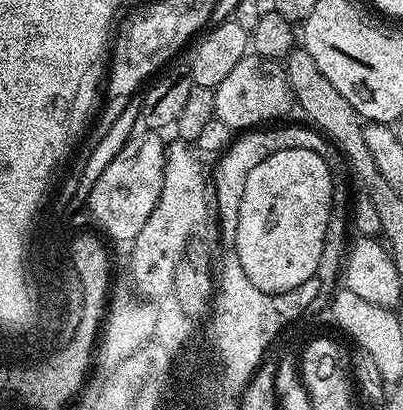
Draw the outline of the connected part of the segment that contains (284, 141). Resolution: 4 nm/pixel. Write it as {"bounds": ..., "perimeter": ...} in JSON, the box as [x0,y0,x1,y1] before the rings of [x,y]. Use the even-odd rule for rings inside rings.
{"bounds":[211,125,332,217],"perimeter":[[[271,125],[268,127],[257,127],[238,134],[228,148],[218,156],[218,163],[215,171],[211,173],[211,179],[215,181],[215,191],[213,190],[213,203],[216,212],[231,213],[237,217],[239,206],[243,199],[244,188],[247,183],[247,175],[251,173],[256,164],[261,163],[261,145],[265,145],[265,156],[269,156],[269,149],[273,145],[285,145],[287,150],[309,151],[309,145],[317,145],[317,154],[325,158],[332,148],[328,138],[323,136],[318,130],[304,125]]]}

